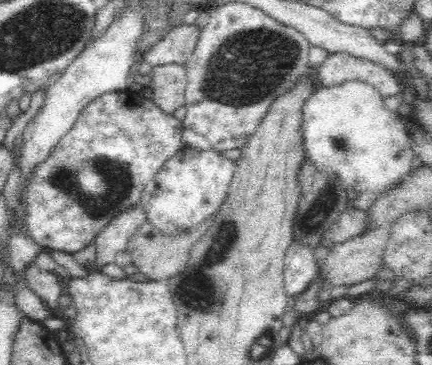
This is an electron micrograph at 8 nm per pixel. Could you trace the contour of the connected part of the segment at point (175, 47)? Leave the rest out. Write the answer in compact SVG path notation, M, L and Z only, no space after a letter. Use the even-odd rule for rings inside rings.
M183 22L167 33L163 40L154 44L149 51L144 52L144 61L153 68L163 64L184 65L197 46L199 35L199 27Z

